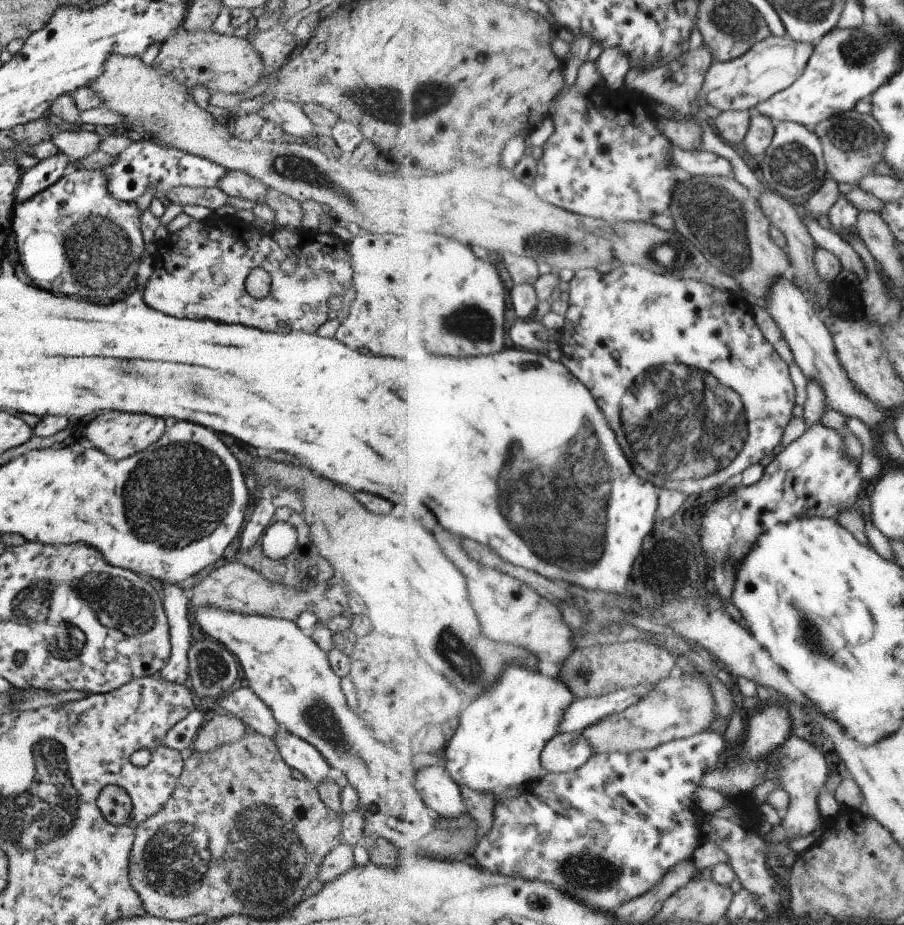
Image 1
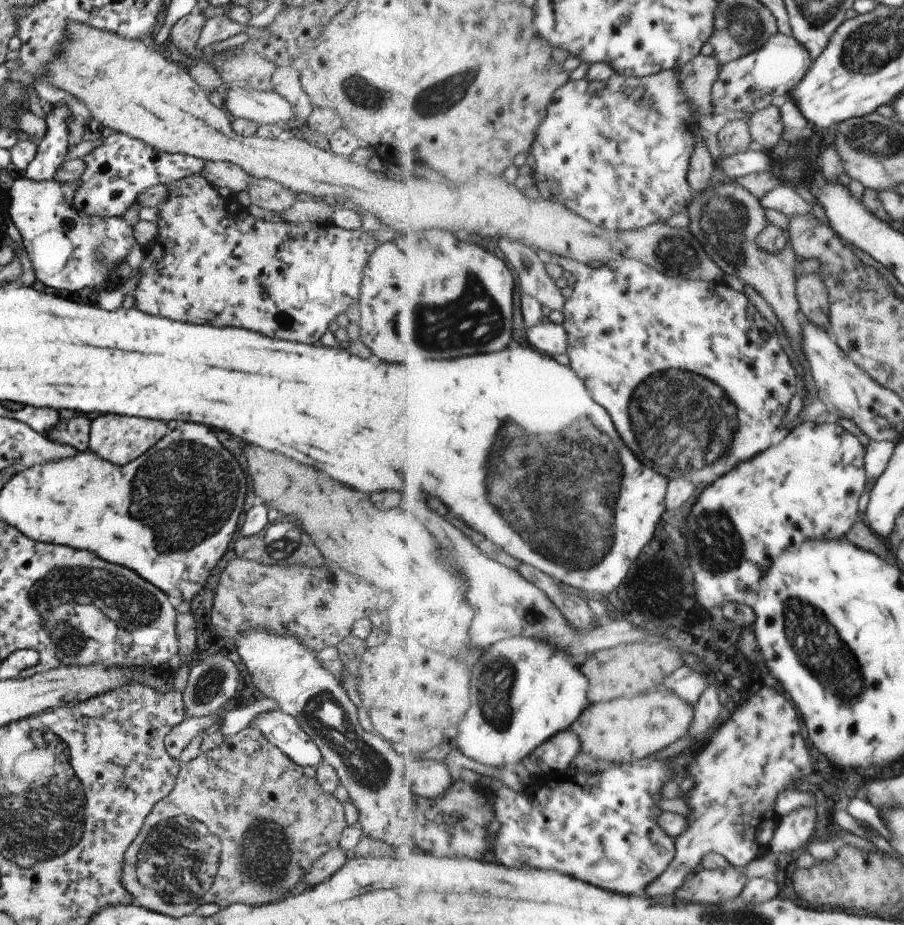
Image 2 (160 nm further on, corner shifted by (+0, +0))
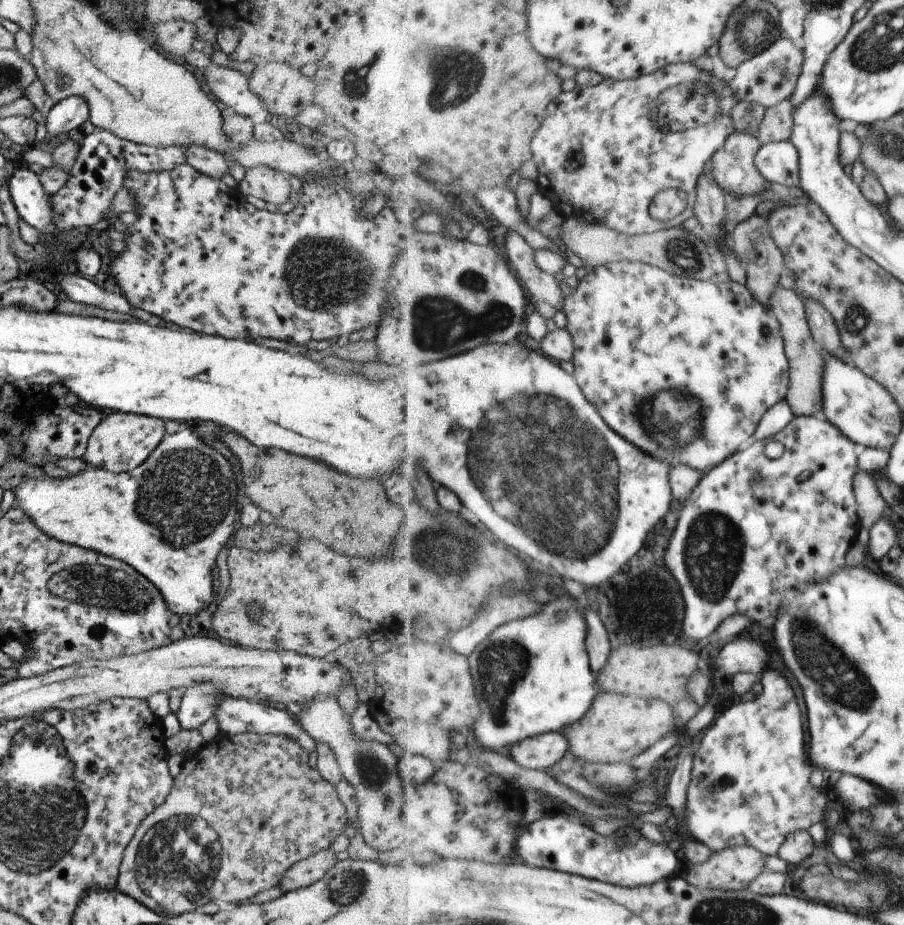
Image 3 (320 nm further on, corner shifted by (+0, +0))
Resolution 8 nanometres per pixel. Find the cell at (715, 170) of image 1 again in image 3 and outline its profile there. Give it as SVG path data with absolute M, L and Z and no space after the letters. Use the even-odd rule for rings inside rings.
M791 140L762 145L756 163L763 176L789 188L801 188L800 154Z

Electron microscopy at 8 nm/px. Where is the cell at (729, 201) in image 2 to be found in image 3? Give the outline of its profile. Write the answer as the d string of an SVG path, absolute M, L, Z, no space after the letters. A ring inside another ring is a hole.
M793 288L778 289L771 297L771 310L781 323L782 335L786 347L786 355L790 360L790 390L786 401L791 405L793 412L801 417L822 416L824 410L823 379L826 371L825 352L819 347L812 335L806 303Z

